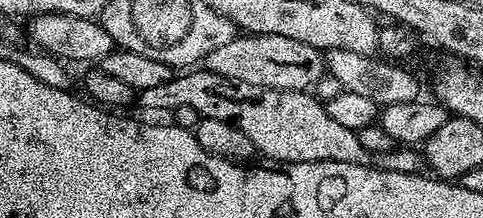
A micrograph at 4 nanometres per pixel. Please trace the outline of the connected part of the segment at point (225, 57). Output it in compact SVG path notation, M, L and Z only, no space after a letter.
M250 34L237 36L230 44L215 45L202 58L203 69L218 72L226 80L238 80L242 84L258 84L275 90L311 91L326 74L326 58L318 48L302 44L302 40L290 40L290 36Z

